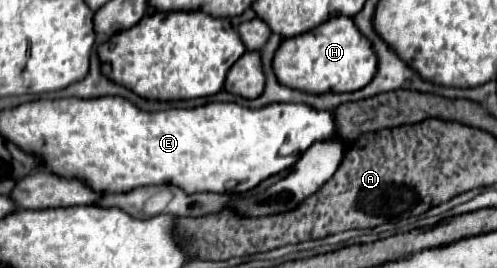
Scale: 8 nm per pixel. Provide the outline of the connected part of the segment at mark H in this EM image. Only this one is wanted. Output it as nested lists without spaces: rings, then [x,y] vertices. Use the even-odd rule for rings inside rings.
[[[330,18],[330,22],[324,22],[306,34],[284,38],[274,54],[272,66],[278,82],[294,90],[310,94],[354,92],[374,78],[376,54],[350,18]]]

